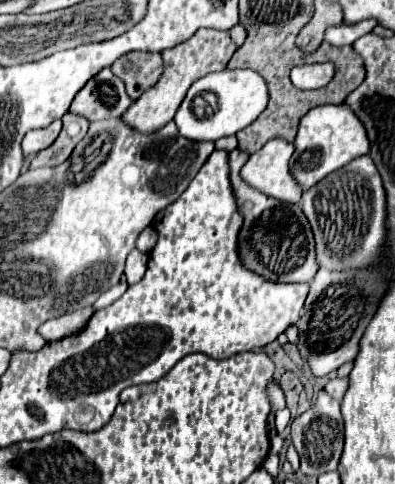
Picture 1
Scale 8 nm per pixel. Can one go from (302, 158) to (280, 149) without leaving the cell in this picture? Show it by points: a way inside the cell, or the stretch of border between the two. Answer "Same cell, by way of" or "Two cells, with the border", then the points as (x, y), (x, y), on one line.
Two cells, with the border (293, 143), (295, 150), (294, 153), (291, 155), (289, 161), (290, 174), (293, 175), (294, 180), (296, 180), (296, 182), (302, 187), (303, 191)

